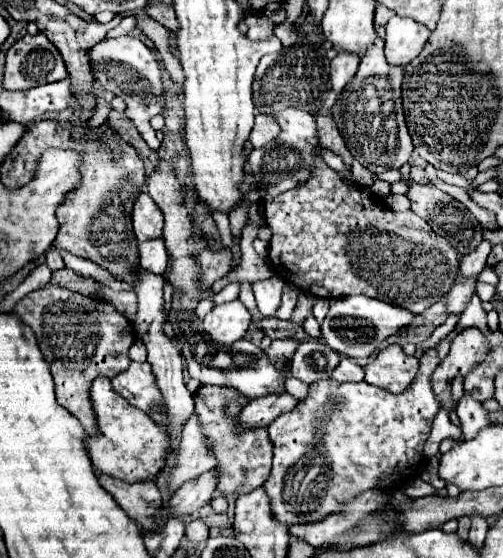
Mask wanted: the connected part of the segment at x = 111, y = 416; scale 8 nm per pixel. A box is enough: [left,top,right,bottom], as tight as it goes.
[85,377,169,481]

